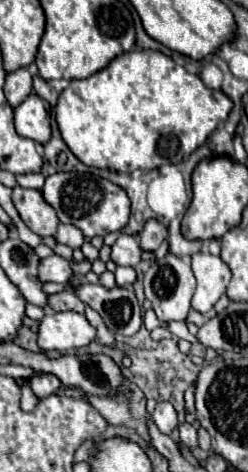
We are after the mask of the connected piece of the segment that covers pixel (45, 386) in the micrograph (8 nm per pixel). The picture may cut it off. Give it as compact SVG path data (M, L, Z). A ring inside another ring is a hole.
M41 373L41 375L33 375L29 379L29 385L31 385L33 393L43 399L43 397L53 395L61 387L61 381L57 377L53 377L51 373Z

